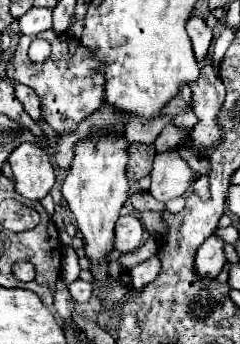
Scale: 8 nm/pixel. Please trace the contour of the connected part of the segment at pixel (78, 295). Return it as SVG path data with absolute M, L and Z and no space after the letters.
M75 280L71 286L69 286L69 292L73 296L75 302L87 302L93 294L93 288L91 288L91 282L83 282L83 280Z

